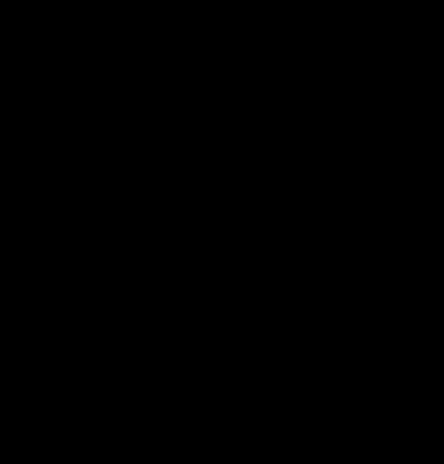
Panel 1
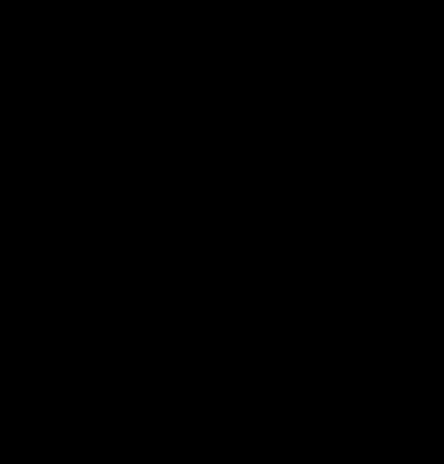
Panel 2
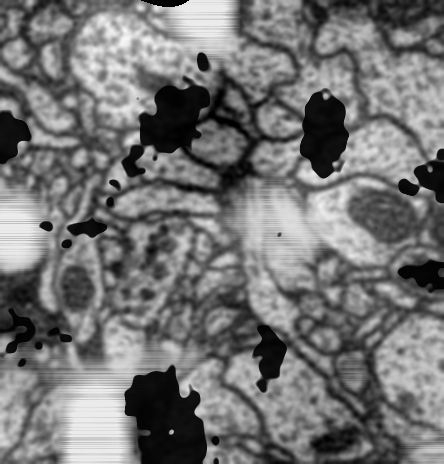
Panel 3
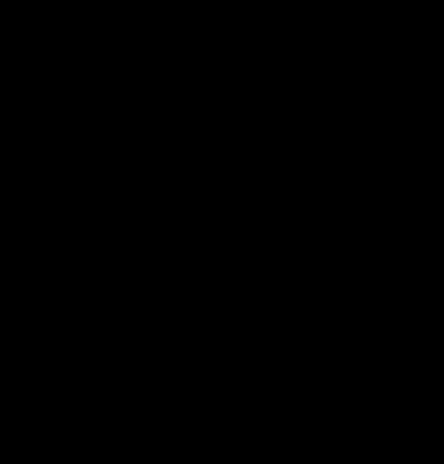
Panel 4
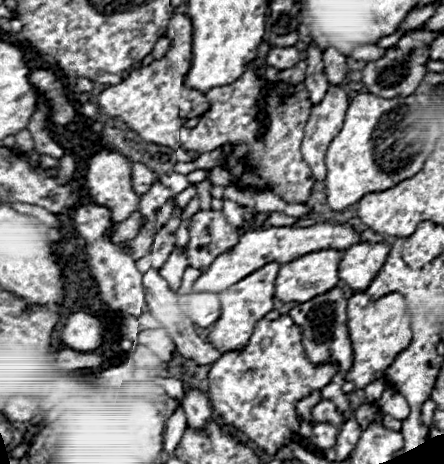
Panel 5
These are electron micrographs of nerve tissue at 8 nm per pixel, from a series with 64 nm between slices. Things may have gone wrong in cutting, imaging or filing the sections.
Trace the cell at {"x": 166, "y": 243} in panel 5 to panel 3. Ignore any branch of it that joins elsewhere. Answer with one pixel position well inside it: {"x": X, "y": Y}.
{"x": 112, "y": 253}

